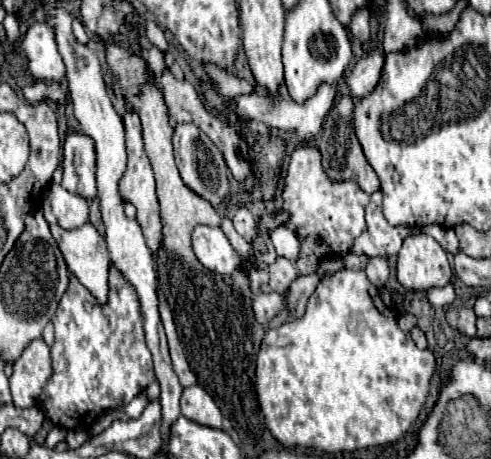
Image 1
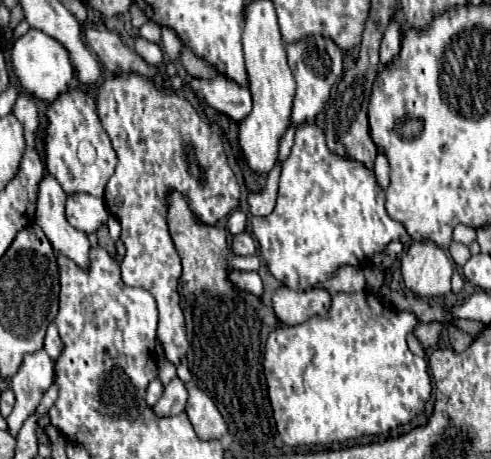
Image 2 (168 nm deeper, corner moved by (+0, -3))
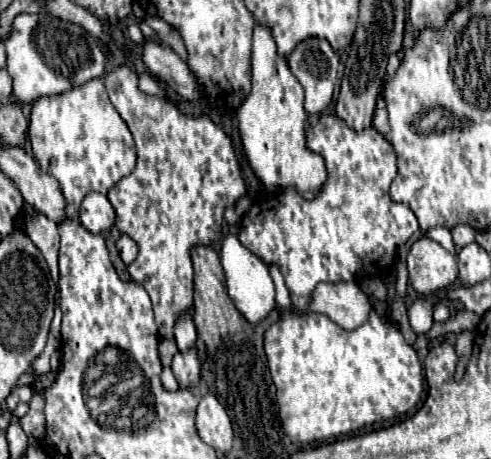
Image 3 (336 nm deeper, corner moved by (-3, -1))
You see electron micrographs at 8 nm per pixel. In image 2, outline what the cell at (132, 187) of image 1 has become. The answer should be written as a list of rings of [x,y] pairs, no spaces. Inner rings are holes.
[[[122,74],[122,76],[106,78],[102,86],[98,86],[98,114],[118,154],[118,166],[112,178],[108,180],[104,200],[110,214],[118,218],[122,226],[120,238],[126,246],[126,256],[120,262],[122,282],[126,286],[140,286],[154,296],[158,304],[158,314],[160,314],[158,340],[164,348],[166,358],[172,364],[180,364],[180,358],[188,350],[184,312],[182,312],[180,294],[178,294],[178,278],[182,274],[182,266],[180,266],[180,256],[172,246],[172,240],[168,234],[166,196],[168,192],[174,192],[174,190],[180,192],[188,200],[196,222],[214,226],[220,218],[226,218],[238,206],[240,188],[234,178],[234,172],[226,164],[226,154],[224,154],[220,136],[212,132],[212,128],[198,116],[198,112],[184,96],[158,90],[158,86],[152,84],[146,76]]]

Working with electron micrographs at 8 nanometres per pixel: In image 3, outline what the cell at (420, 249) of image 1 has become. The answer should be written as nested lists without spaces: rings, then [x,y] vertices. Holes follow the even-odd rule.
[[[421,236],[407,256],[409,280],[419,294],[431,294],[451,286],[457,278],[455,258],[435,240]]]

